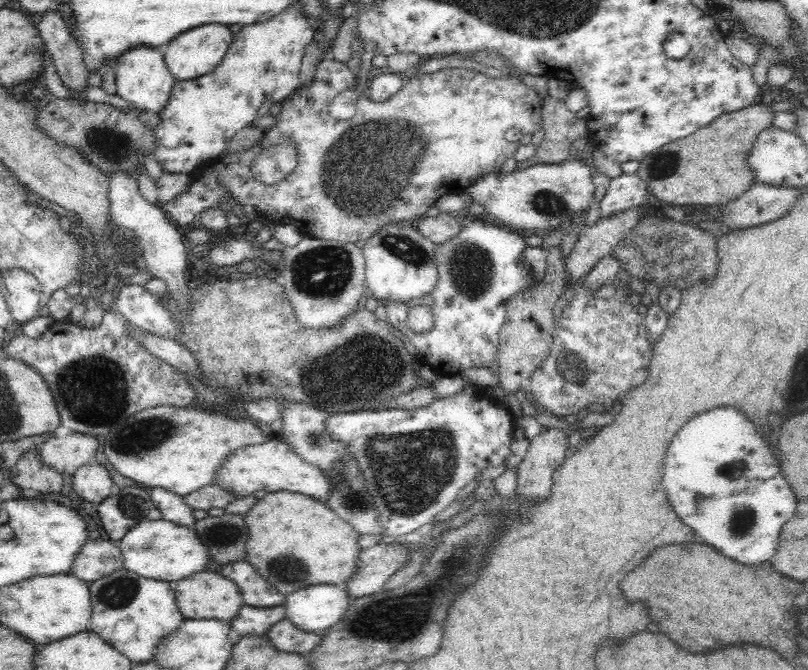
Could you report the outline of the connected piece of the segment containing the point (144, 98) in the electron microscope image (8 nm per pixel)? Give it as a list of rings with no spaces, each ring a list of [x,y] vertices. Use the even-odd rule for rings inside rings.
[[[136,46],[136,48],[128,50],[128,52],[124,52],[117,62],[116,90],[118,96],[121,96],[140,111],[160,115],[160,112],[168,106],[170,93],[176,82],[174,76],[166,67],[164,56],[159,48],[150,48],[148,46]]]

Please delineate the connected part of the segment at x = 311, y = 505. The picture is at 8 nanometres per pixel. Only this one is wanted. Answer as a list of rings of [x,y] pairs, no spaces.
[[[267,492],[245,516],[250,535],[246,542],[246,560],[256,568],[260,576],[264,576],[270,582],[270,585],[276,586],[280,593],[287,595],[318,584],[339,585],[340,582],[344,585],[354,576],[357,559],[362,550],[358,547],[360,535],[348,525],[348,522],[341,520],[331,508],[328,508],[326,503],[294,492]]]

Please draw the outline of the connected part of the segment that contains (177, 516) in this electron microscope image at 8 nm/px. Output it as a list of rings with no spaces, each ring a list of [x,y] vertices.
[[[156,487],[151,490],[151,499],[160,510],[163,520],[190,528],[196,524],[193,508],[184,502],[183,496]]]

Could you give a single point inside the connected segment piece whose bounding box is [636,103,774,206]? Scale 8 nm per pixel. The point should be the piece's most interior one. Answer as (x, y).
(708, 167)

